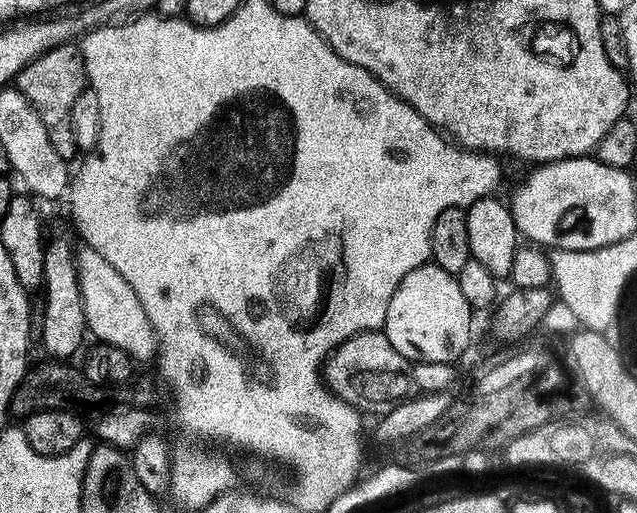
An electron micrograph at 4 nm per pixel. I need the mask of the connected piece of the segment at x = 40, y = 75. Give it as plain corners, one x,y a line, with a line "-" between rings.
67,44
44,52
18,73
16,88
34,105
40,120
44,120
44,128
48,128
48,140
52,140
52,148
56,148
62,158
73,159
73,154
79,153
72,124
73,108
76,100
88,89
86,61
81,49
77,45

